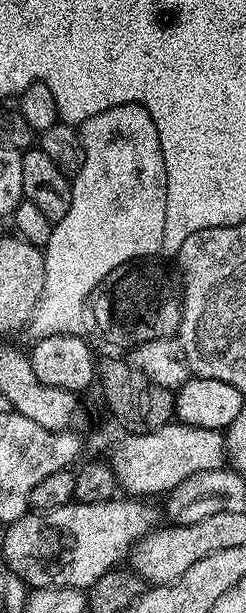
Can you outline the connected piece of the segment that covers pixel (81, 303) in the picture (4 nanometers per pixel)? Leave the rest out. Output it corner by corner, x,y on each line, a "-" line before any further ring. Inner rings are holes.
136,102
122,104
121,106
110,108
106,112
100,112
98,116
90,116
90,120
86,120
84,125
79,127
79,132
80,142
84,145
84,163
82,168
72,178
70,212
66,212
66,216
62,216
62,220
53,225
50,240
42,248
44,256
44,287
42,288
42,296
32,313
32,319
28,321
26,327
27,333
32,333
31,337
33,339
58,336
59,334
83,335
85,333
84,322
86,326
88,299
96,291
96,286
102,284
102,280
106,280
106,276
110,276
110,272
114,272
114,268
127,266
129,262
137,260
151,259
162,251
162,232
166,232
166,184
168,181
166,180
166,164
164,163
162,148
158,140
158,128
154,124
150,112
145,106
139,106

